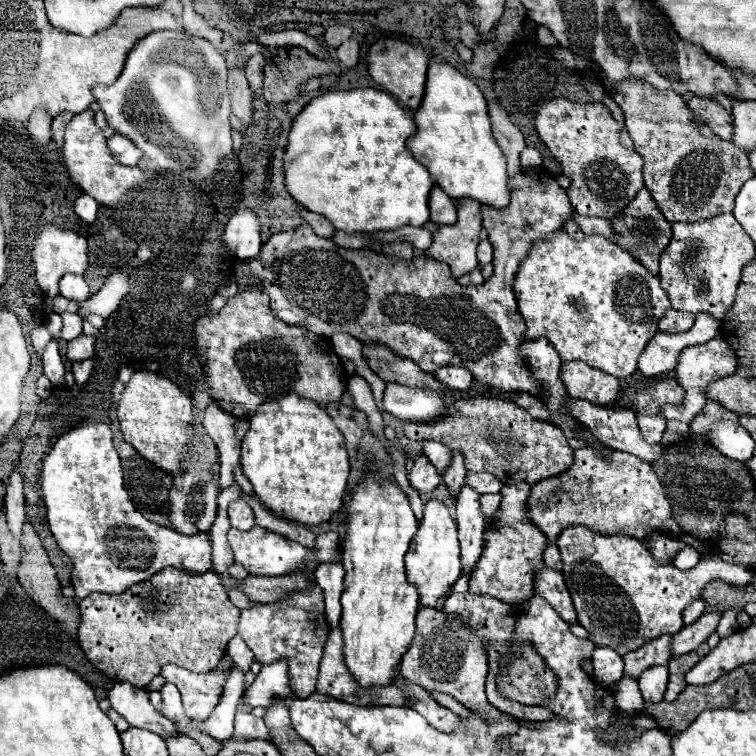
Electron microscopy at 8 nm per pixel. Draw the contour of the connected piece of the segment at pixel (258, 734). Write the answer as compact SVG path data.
M236 712L234 720L234 734L232 738L242 738L242 740L266 740L271 742L268 728L263 718L248 714L248 712Z

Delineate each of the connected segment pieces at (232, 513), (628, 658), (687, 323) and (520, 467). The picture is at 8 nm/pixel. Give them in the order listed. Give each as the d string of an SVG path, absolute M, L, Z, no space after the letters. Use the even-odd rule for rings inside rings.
M238 498L238 500L230 502L228 516L230 516L230 524L238 530L250 530L254 526L252 508L248 506L248 502L244 498Z
M662 634L646 642L638 650L628 652L624 656L624 674L638 678L642 668L650 668L652 664L668 664L668 660L672 658L670 644L672 644L672 634Z
M670 308L670 310L660 318L658 328L660 328L662 332L674 334L674 332L686 332L686 330L690 330L692 324L694 324L694 316L692 316L692 314Z
M460 398L450 404L448 416L444 416L440 424L428 424L428 428L404 424L404 434L410 440L436 440L448 448L460 448L470 472L490 472L502 484L514 484L520 480L536 484L542 478L564 472L564 468L572 464L572 448L560 428L534 420L516 402L504 398Z

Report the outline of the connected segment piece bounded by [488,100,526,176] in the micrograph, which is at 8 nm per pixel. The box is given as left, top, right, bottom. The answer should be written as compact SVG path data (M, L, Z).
M496 100L488 102L488 114L490 114L490 120L492 120L494 138L500 144L500 148L502 148L506 160L508 160L508 174L514 176L516 172L522 170L520 168L520 154L526 148L524 136L516 128L516 124L512 124L508 112Z

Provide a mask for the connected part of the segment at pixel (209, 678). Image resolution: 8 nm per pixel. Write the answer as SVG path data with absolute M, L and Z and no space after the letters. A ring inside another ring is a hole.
M166 664L160 672L168 682L176 684L182 694L182 704L186 716L192 720L206 720L210 712L216 708L222 696L222 688L226 682L226 672L206 672L192 674L180 666Z

